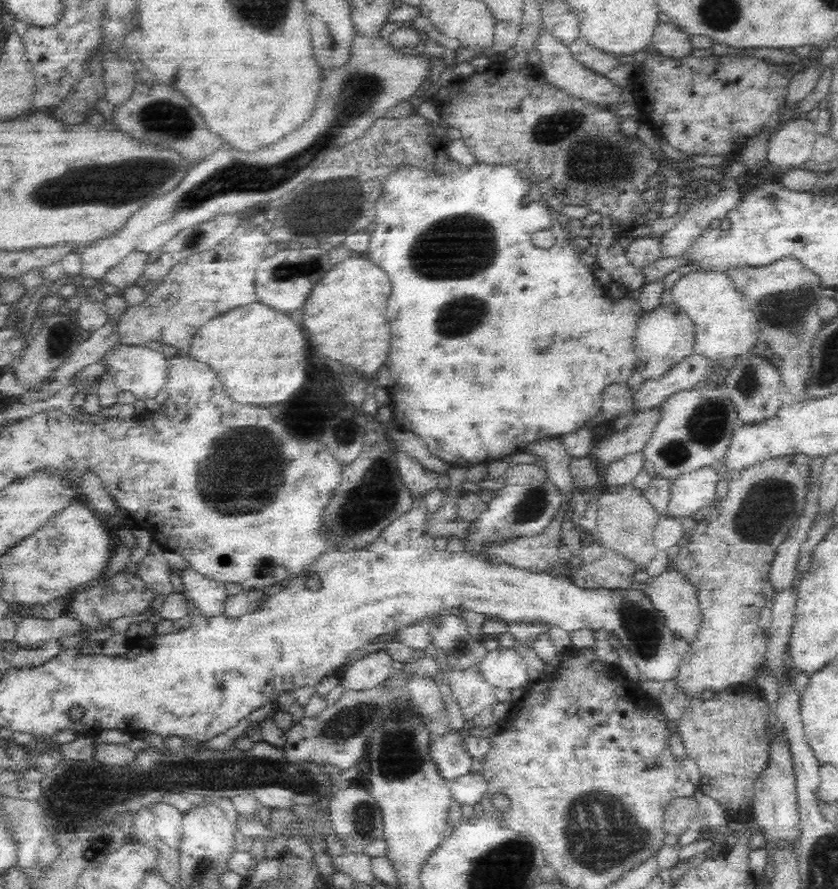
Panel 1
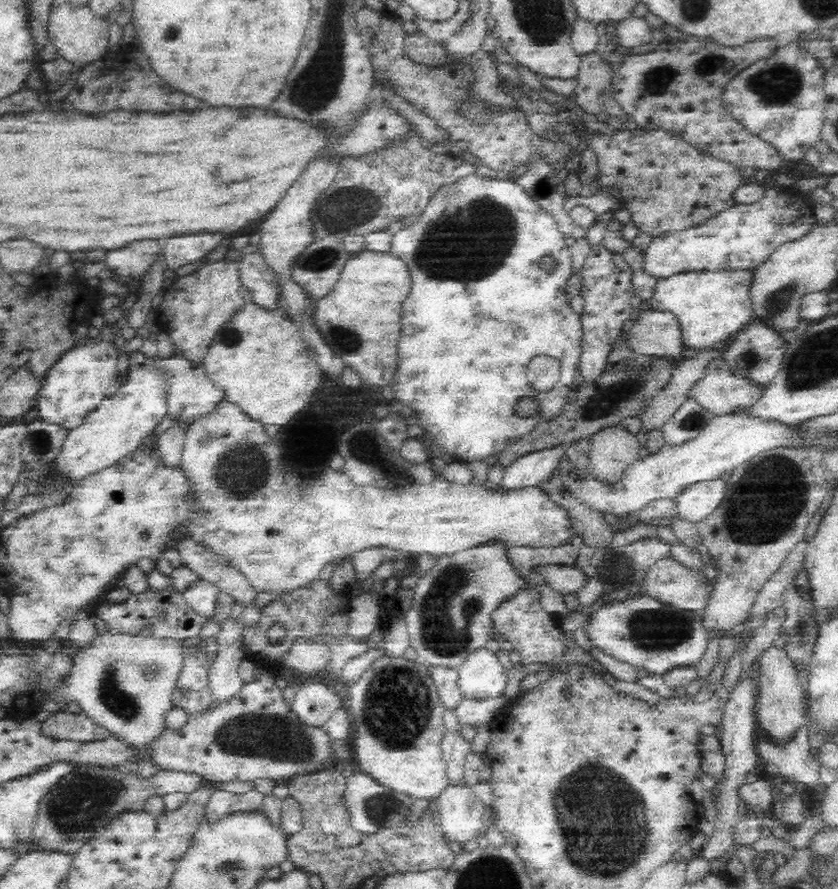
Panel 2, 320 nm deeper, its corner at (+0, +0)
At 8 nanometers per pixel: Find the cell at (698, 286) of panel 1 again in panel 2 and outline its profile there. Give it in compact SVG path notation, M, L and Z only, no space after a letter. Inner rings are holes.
M731 270L728 272L687 272L670 277L659 277L652 296L647 300L652 309L672 312L680 322L683 341L688 353L711 351L726 346L740 331L746 330L753 323L753 311L748 299L748 282L751 270Z

